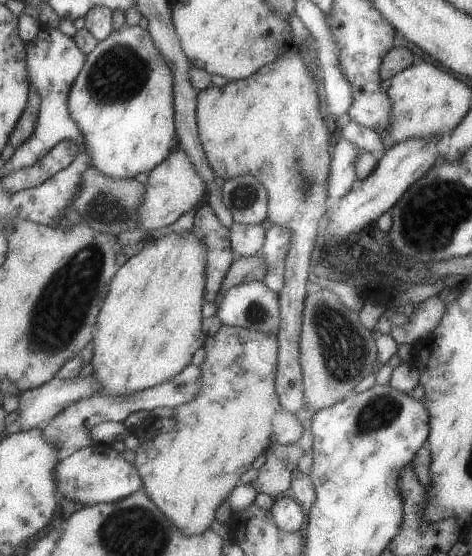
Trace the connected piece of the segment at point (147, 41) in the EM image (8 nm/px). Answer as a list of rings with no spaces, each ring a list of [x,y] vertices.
[[[124,24],[120,29],[111,31],[111,34],[109,34],[105,40],[99,41],[99,44],[96,44],[96,48],[86,54],[83,68],[81,68],[80,73],[77,75],[69,93],[68,109],[73,120],[75,120],[78,125],[79,130],[83,133],[84,143],[86,144],[86,149],[91,159],[91,167],[96,168],[99,173],[108,177],[121,180],[134,179],[135,175],[141,174],[141,172],[145,172],[145,174],[150,173],[159,163],[162,163],[163,160],[165,160],[167,155],[170,155],[171,149],[179,145],[175,128],[172,80],[173,77],[169,65],[164,62],[149,31],[143,29],[140,25],[129,26]]]

